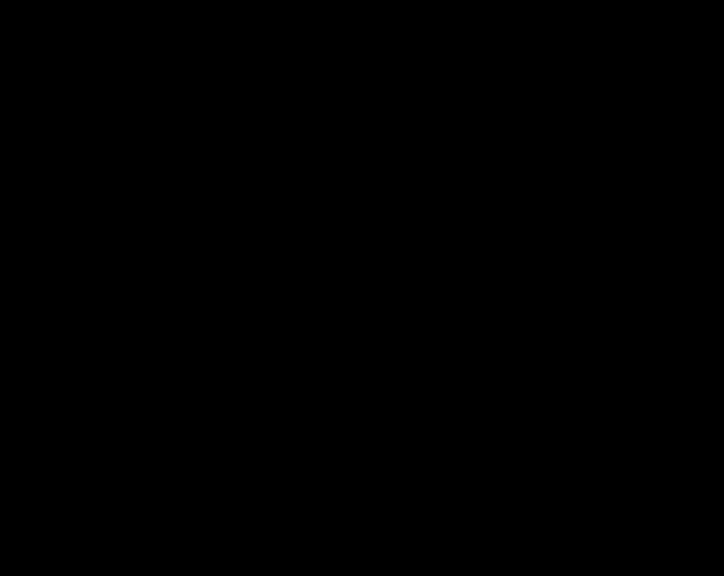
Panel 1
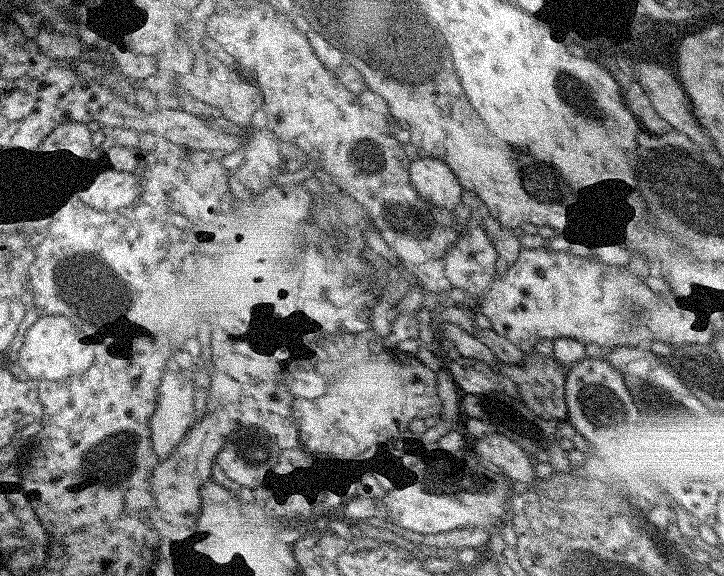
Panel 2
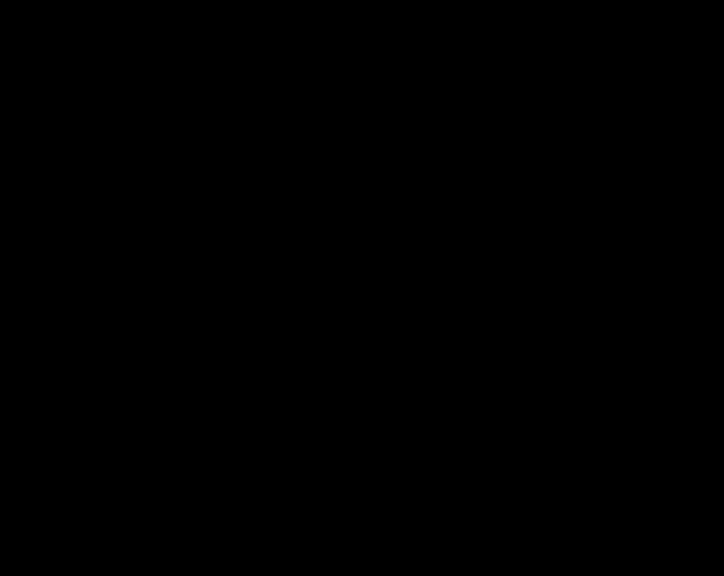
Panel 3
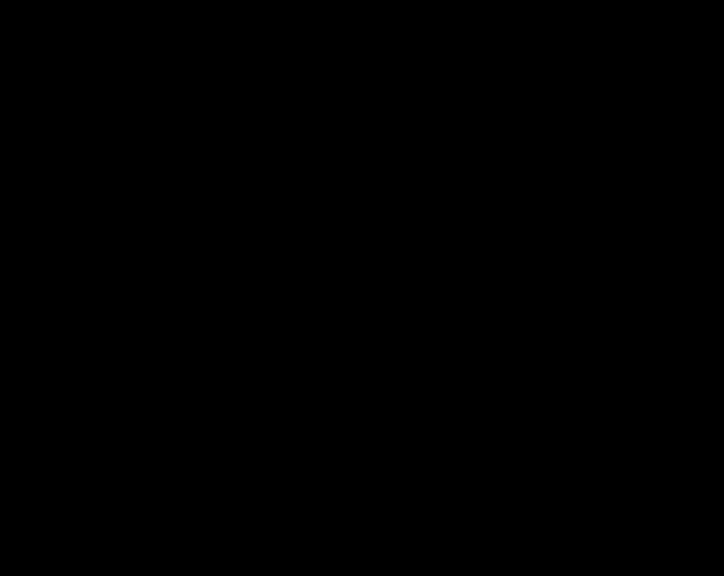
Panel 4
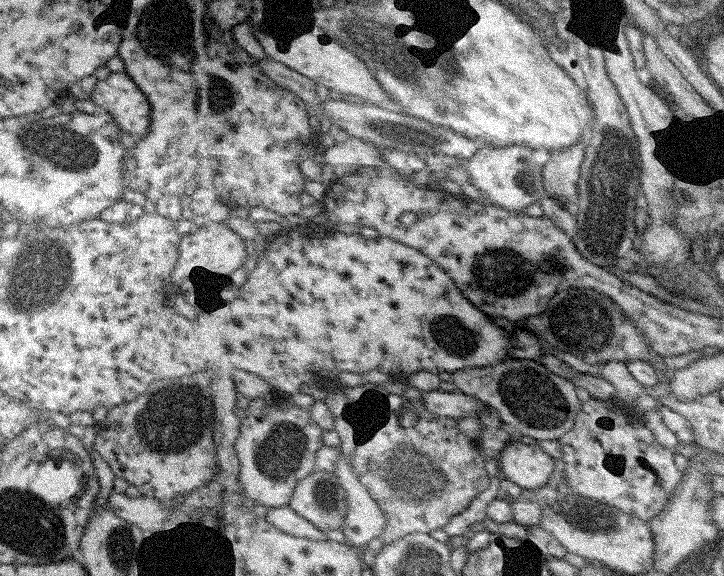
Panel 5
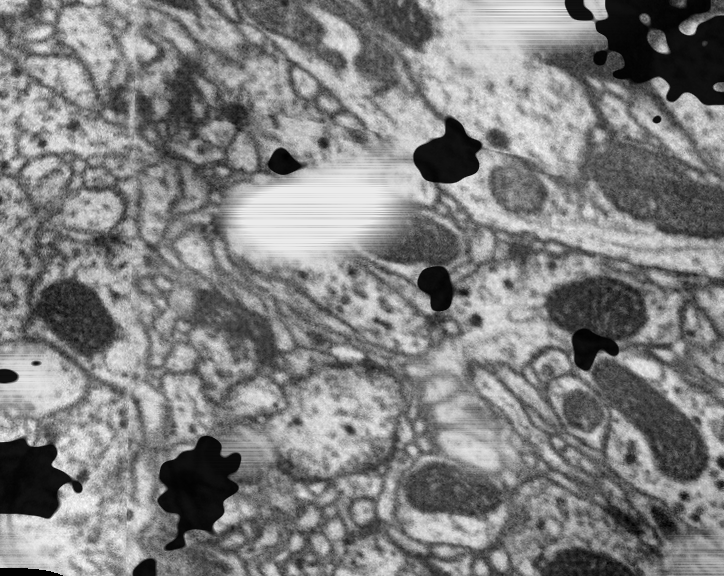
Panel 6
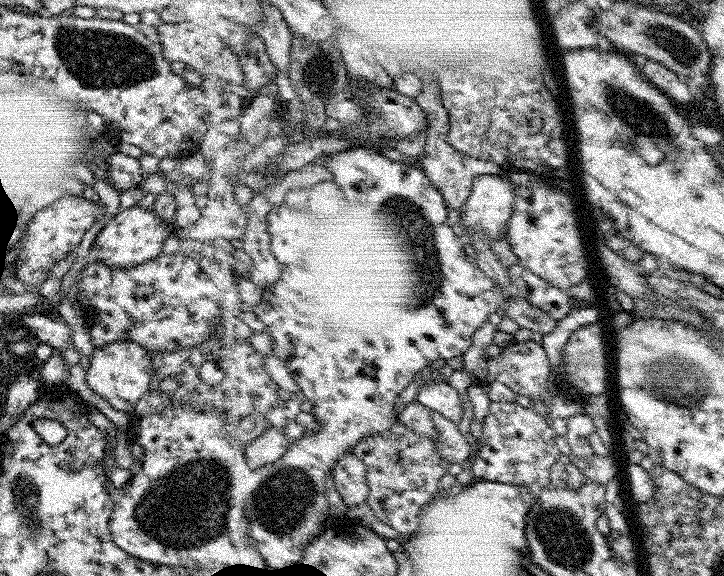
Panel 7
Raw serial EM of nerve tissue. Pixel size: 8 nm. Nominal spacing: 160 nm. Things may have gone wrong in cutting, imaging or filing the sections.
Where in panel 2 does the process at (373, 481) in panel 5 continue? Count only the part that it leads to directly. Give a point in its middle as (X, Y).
(371, 405)

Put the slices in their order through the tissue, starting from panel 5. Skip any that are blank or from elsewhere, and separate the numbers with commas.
5, 6, 2, 7

